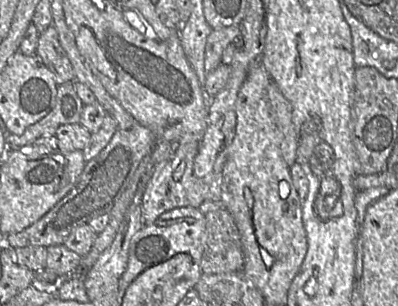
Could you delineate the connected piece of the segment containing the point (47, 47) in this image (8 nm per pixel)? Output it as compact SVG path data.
M50 26L40 34L36 56L53 73L57 85L75 82L72 64L59 41L59 34L55 27Z

